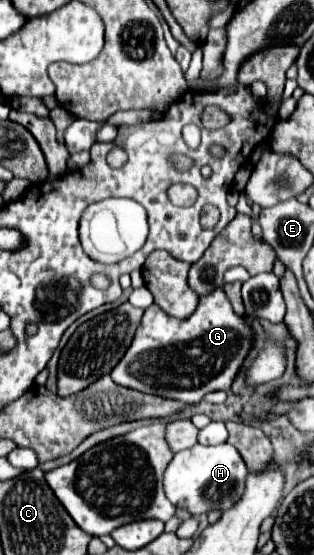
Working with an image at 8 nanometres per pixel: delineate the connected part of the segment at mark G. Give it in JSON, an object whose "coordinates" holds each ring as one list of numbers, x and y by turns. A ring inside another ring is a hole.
{"coordinates":[[217,288,199,296,197,310,185,320,165,314,157,304,149,306,131,346,109,376,113,382,139,392,197,404,209,392,231,390,251,348,251,324,245,316,233,312,227,294,223,288]]}

